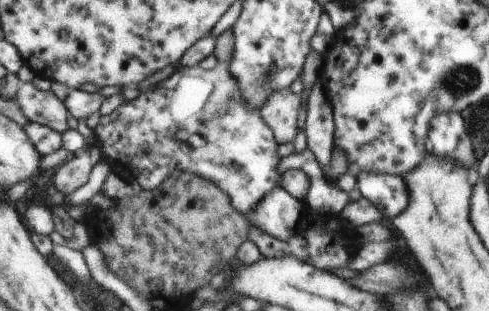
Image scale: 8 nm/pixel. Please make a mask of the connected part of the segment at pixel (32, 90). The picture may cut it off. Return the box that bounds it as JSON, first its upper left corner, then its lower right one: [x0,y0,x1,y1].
[16,82,71,134]

